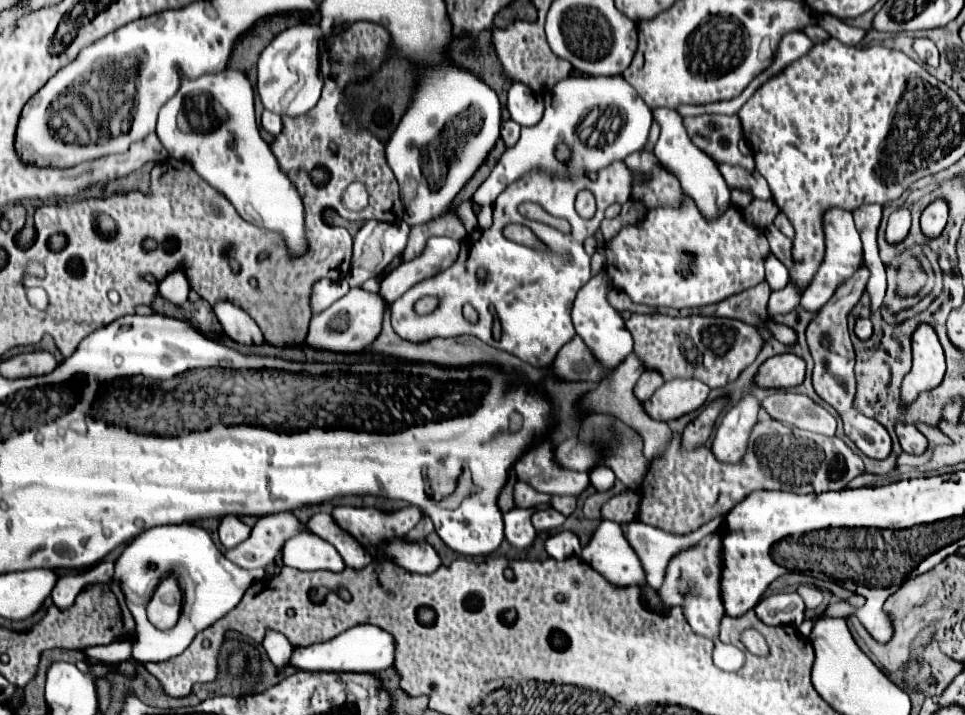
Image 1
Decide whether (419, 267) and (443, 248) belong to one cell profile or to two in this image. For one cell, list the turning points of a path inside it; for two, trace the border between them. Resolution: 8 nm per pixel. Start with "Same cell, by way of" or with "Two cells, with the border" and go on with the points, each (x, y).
Same cell, by way of (434, 259)

